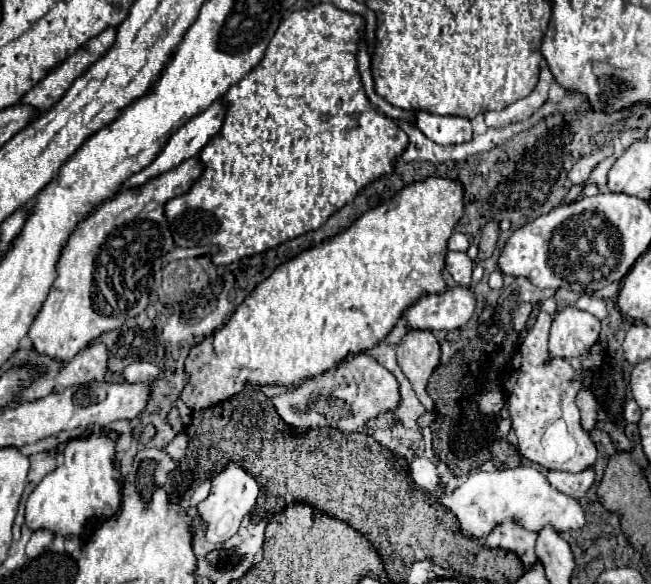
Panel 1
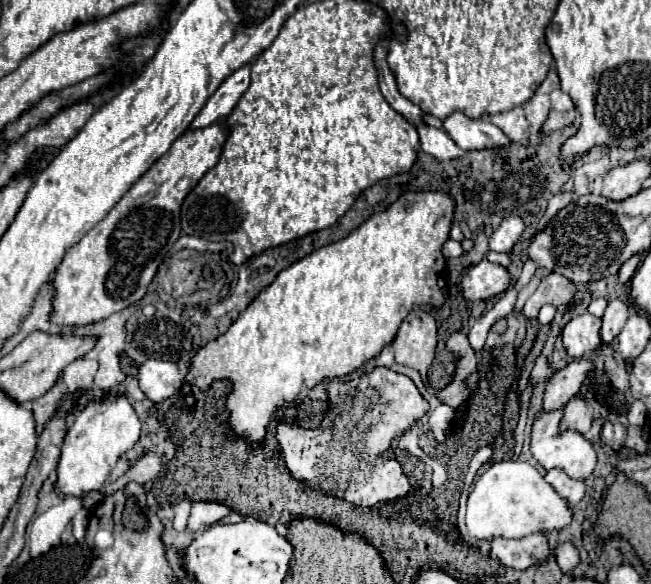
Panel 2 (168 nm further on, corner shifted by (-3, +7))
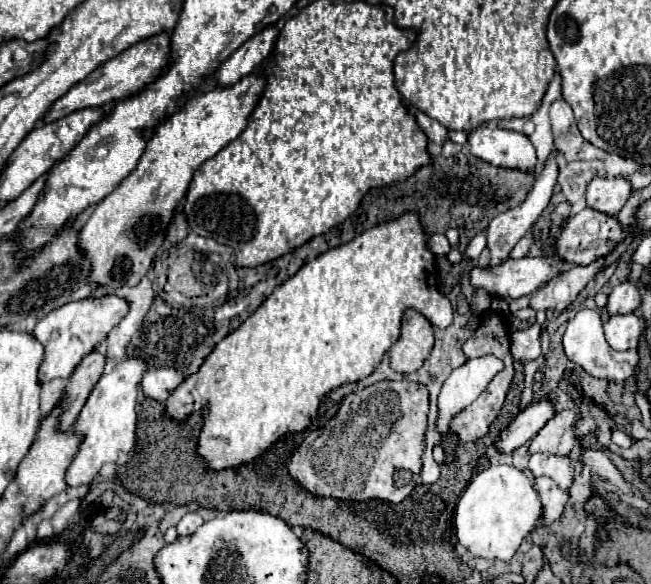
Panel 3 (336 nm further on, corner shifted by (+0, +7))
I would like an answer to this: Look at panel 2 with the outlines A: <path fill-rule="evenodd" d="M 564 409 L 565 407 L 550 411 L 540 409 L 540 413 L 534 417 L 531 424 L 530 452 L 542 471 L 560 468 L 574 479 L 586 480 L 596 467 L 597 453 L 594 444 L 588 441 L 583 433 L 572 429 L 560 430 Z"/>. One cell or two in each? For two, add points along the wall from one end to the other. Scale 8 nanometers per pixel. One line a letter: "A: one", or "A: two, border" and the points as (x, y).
A: one

